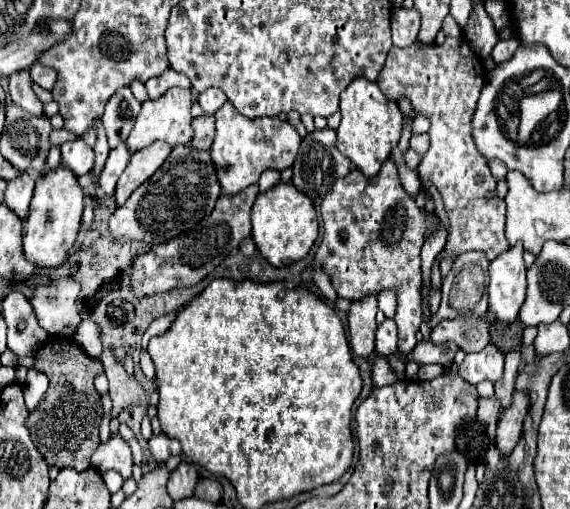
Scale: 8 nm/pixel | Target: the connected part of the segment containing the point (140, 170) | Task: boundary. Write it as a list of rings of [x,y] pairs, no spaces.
[[[154,142],[146,150],[132,154],[124,174],[118,178],[118,184],[116,184],[116,192],[114,192],[116,206],[124,206],[124,202],[132,196],[132,192],[164,164],[164,160],[170,156],[170,152],[172,152],[170,144]]]

